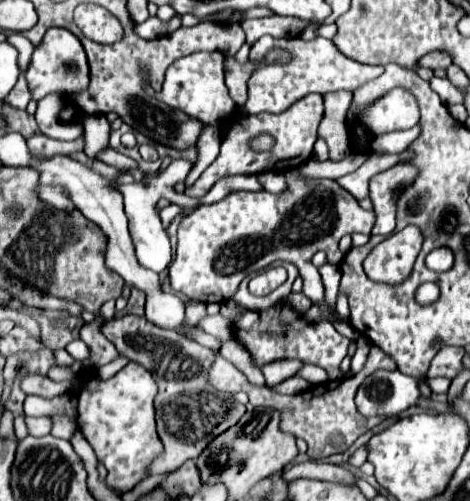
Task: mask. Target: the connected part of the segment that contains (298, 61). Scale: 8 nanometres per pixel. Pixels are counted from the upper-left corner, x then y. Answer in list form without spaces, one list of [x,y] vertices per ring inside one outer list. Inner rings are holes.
[[[261,37],[261,41],[255,41],[251,45],[249,61],[255,63],[257,69],[253,71],[253,75],[247,81],[249,99],[243,107],[243,111],[247,115],[257,115],[257,113],[263,113],[263,111],[283,113],[285,109],[289,109],[293,103],[297,103],[299,99],[303,99],[309,93],[319,93],[319,95],[327,95],[331,91],[355,93],[361,85],[365,85],[367,81],[371,81],[371,79],[375,79],[383,73],[383,67],[357,63],[357,61],[345,57],[335,47],[333,41],[323,39],[323,37],[317,37],[313,41],[301,41],[301,39],[277,41],[273,37]],[[273,49],[287,51],[289,61],[287,63],[267,63],[265,57]]]

